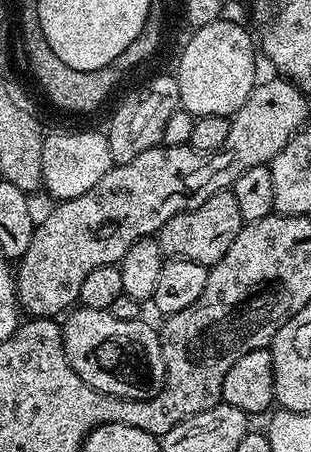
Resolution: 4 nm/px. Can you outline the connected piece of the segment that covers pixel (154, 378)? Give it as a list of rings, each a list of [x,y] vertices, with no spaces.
[[[82,306],[70,310],[67,318],[61,329],[61,344],[71,369],[75,369],[87,385],[124,399],[150,399],[163,389],[163,345],[156,326],[145,323],[144,318],[119,321],[109,310]]]

